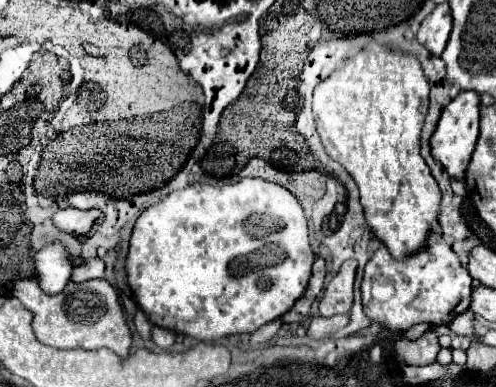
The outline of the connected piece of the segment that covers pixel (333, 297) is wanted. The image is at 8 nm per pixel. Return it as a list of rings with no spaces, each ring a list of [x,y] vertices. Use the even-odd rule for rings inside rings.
[[[347,260],[339,268],[339,272],[333,276],[333,280],[327,284],[321,302],[319,302],[319,314],[329,318],[335,314],[347,314],[353,304],[353,282],[357,272],[357,260]]]

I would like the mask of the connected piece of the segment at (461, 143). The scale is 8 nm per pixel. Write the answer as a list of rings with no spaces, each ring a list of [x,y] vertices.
[[[461,92],[457,98],[451,100],[451,104],[443,110],[439,122],[437,122],[437,130],[431,136],[431,154],[435,156],[437,162],[441,162],[441,166],[449,172],[451,178],[463,178],[469,160],[471,160],[471,152],[477,144],[477,136],[479,136],[479,94],[477,92]]]

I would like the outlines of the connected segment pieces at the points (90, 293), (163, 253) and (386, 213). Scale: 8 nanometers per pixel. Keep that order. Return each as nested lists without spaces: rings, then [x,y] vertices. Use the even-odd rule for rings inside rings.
[[[25,278],[17,280],[13,286],[13,296],[33,312],[33,330],[39,342],[53,348],[83,348],[97,350],[109,348],[121,356],[129,354],[131,330],[125,322],[123,308],[119,304],[115,288],[107,280],[87,280],[71,282],[59,296],[45,296],[39,288],[39,280]]]
[[[243,178],[223,188],[191,184],[171,192],[163,202],[149,206],[133,228],[125,268],[129,288],[153,324],[209,342],[235,334],[251,334],[259,326],[281,318],[303,298],[313,262],[315,254],[309,244],[307,218],[297,198],[279,184],[261,178]]]
[[[371,42],[359,54],[347,58],[345,64],[325,78],[313,92],[313,116],[321,142],[327,154],[357,182],[361,190],[361,204],[365,208],[365,220],[395,258],[403,258],[423,246],[429,230],[437,224],[441,192],[429,172],[429,166],[419,154],[419,138],[427,110],[429,82],[417,56],[411,52],[391,50],[379,42]]]

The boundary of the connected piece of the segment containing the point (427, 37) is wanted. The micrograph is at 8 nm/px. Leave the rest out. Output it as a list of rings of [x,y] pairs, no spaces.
[[[449,2],[439,4],[431,14],[425,16],[425,20],[419,26],[417,40],[435,56],[439,56],[449,40],[451,34],[451,8]]]

